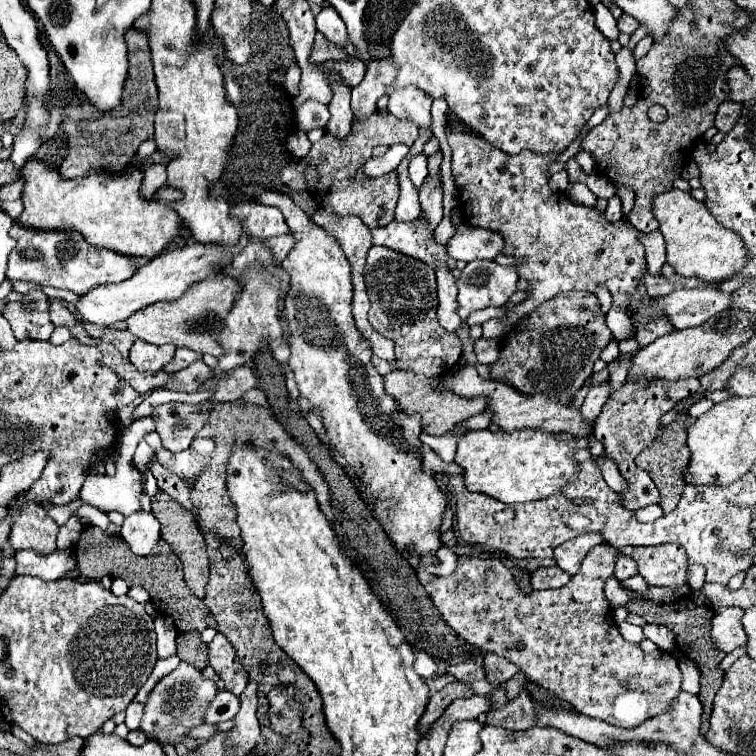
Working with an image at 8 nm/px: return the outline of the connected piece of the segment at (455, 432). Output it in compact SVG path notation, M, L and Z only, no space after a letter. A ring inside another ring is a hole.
M459 427L447 431L444 435L439 435L438 437L425 433L423 443L429 445L443 461L451 463L454 461L457 443L459 443L459 439L461 439L463 435L465 435L465 432Z

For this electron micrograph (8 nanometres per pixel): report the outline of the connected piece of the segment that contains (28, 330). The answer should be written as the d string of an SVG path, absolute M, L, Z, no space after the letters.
M31 291L17 303L7 303L3 315L11 323L17 339L43 339L47 341L53 333L49 317L49 299L43 291Z

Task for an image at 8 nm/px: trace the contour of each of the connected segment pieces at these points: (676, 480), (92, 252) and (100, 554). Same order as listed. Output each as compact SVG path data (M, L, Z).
M679 415L671 425L661 427L657 439L645 451L641 451L635 459L635 463L653 477L657 489L661 491L661 503L659 505L663 507L663 513L673 511L673 507L679 503L681 491L685 487L685 481L681 479L681 467L685 467L685 463L689 461L689 449L685 447L685 427L683 427L685 417L687 415Z
M13 225L11 235L17 239L17 247L9 253L7 279L33 281L37 285L65 287L77 295L87 295L93 287L119 283L129 279L137 271L131 257L117 255L115 251L105 251L89 245L77 231L41 231L23 225Z
M85 527L77 547L75 547L75 557L77 557L77 569L83 577L99 581L105 575L125 579L129 587L141 585L143 589L149 591L151 603L157 607L157 611L165 617L173 617L175 629L185 633L185 631L203 631L207 627L207 617L209 609L203 605L199 597L193 597L191 589L187 587L183 579L183 565L179 557L169 549L169 545L159 543L157 551L147 557L135 555L125 541L117 541L117 537L107 537L103 531L95 531L95 527Z

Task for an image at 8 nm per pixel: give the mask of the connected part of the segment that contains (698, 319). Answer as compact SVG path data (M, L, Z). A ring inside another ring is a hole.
M705 285L695 289L673 291L667 297L657 297L653 311L663 313L675 329L697 327L709 317L729 309L733 303L733 293L725 293L719 285Z

